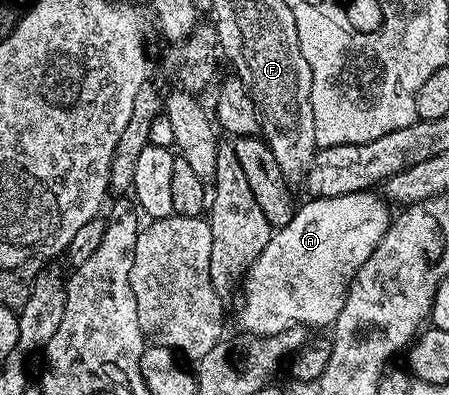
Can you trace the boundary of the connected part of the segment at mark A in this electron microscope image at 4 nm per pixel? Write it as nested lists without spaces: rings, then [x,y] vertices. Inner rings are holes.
[[[379,192],[347,193],[337,197],[312,197],[297,208],[290,223],[273,232],[270,243],[254,259],[242,278],[244,306],[240,309],[240,329],[257,337],[269,337],[293,327],[331,326],[346,303],[349,280],[355,277],[358,267],[370,259],[374,247],[386,235],[393,214],[388,213],[389,202]]]

